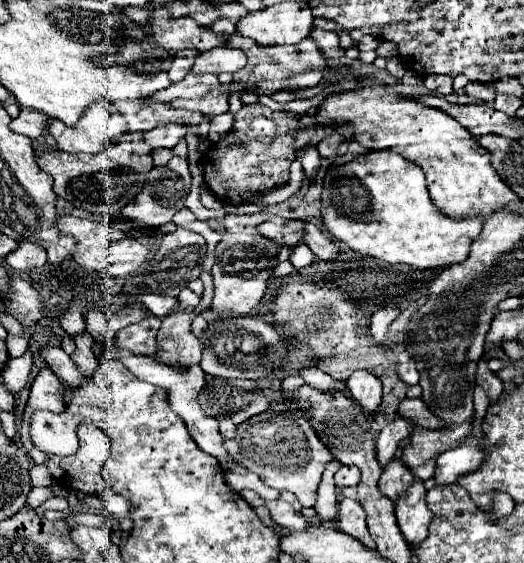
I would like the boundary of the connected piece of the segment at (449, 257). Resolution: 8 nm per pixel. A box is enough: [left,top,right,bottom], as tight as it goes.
[321,152,483,268]

